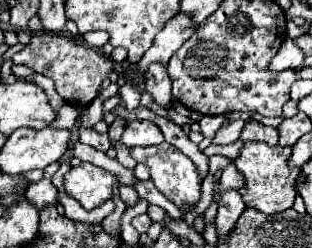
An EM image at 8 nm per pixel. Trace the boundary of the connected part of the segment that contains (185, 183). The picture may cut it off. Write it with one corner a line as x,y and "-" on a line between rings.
163,142
163,144
157,144
157,146
135,146
131,148
131,156
137,160
137,162
143,162
145,166
149,166
151,170
151,180
153,184
157,186
157,190
167,196
175,206
183,206
183,204
197,204
199,202
199,196
201,196
201,178
199,174
195,172
195,164
191,164
191,160
179,152
175,146

